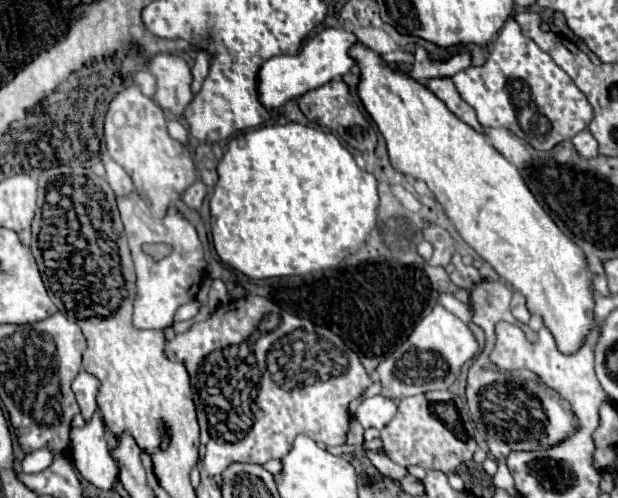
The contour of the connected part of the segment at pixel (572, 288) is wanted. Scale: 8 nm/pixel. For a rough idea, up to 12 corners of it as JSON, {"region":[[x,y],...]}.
{"region":[[355,44],[393,168],[559,352],[601,326],[583,250],[423,84]]}

